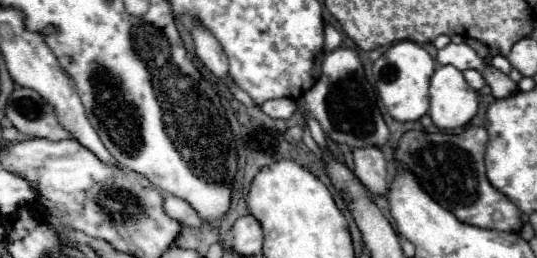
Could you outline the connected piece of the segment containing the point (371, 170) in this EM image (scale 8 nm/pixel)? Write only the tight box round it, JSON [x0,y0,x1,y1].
[353,145,387,195]

